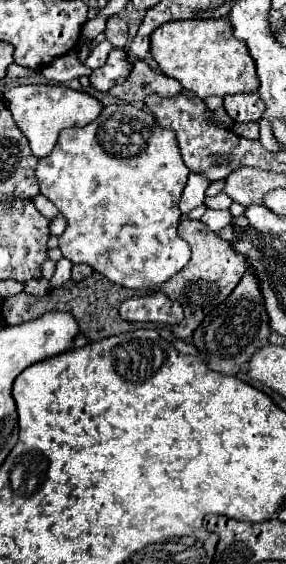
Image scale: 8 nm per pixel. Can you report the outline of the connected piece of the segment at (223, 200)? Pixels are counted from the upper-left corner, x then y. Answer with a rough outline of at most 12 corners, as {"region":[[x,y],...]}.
{"region":[[225,193],[205,197],[209,209],[229,209],[231,199]]}

